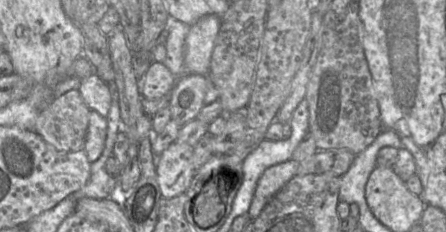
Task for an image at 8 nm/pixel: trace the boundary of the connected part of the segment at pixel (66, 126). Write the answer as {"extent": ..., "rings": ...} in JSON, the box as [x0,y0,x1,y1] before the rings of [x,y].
{"extent":[34,89,89,151],"rings":[[[71,89],[41,109],[34,131],[57,151],[78,151],[85,142],[89,114],[79,89]]]}

